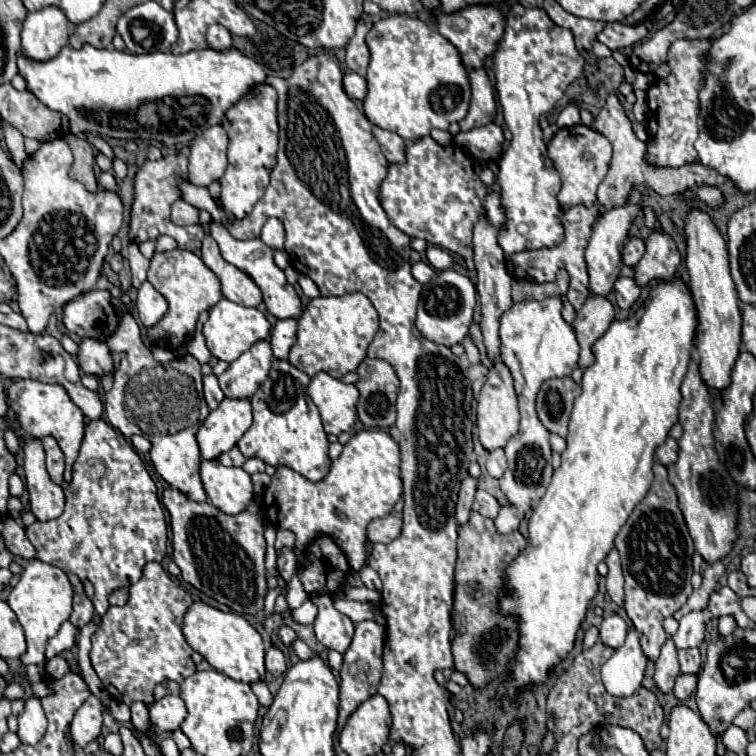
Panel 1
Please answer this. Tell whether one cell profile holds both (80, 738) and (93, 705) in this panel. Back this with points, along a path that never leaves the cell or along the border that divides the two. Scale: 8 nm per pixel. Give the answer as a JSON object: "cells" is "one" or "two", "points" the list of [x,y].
{"cells":"one","points":[[79,719]]}

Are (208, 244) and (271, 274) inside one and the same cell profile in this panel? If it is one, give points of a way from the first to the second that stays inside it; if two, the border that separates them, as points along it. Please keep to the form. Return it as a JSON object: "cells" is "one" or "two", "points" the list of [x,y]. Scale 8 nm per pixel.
{"cells":"two","points":[[209,233],[218,243],[222,258],[248,274],[256,283],[256,286],[260,288],[263,296],[262,306]]}

